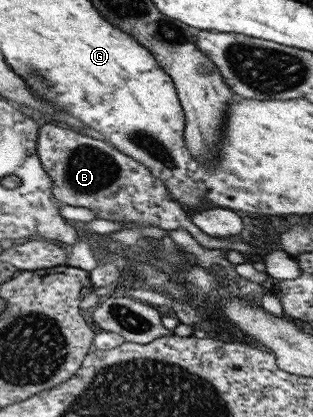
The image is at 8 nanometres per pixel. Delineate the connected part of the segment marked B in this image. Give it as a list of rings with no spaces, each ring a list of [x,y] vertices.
[[[45,123],[38,127],[35,141],[35,154],[52,183],[51,194],[61,204],[87,208],[95,212],[95,218],[123,222],[125,228],[155,226],[168,233],[184,230],[199,246],[207,249],[235,250],[251,257],[252,253],[264,250],[237,238],[215,238],[203,233],[169,197],[161,180],[103,140],[93,139],[62,124]]]

